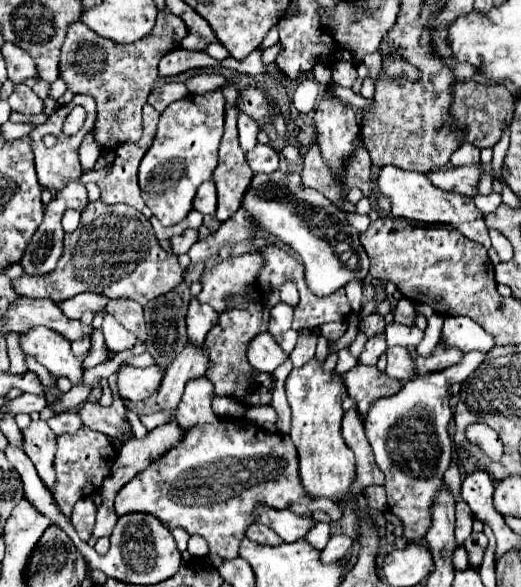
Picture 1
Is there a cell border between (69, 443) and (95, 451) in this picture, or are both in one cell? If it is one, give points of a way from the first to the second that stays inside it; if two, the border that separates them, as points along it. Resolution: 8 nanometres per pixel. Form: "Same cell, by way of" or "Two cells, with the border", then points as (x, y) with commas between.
Same cell, by way of (81, 448)

